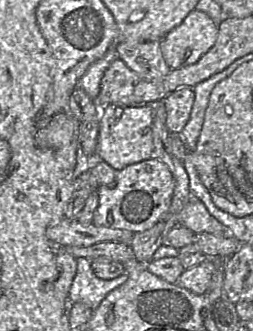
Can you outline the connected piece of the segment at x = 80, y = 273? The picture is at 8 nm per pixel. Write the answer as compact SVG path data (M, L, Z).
M77 258L77 271L69 290L68 300L70 305L83 302L94 311L112 290L127 281L128 274L123 273L113 279L101 279L92 270L92 259Z

